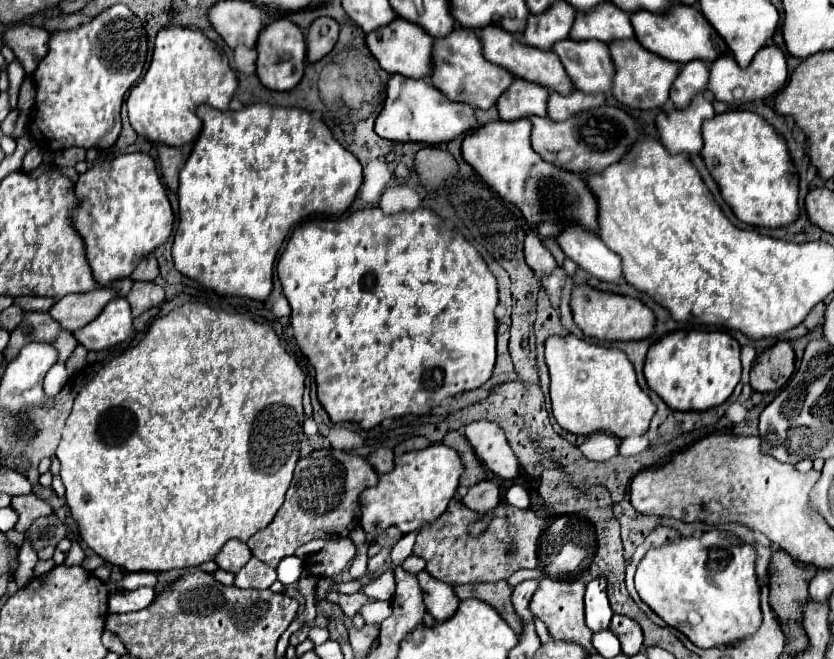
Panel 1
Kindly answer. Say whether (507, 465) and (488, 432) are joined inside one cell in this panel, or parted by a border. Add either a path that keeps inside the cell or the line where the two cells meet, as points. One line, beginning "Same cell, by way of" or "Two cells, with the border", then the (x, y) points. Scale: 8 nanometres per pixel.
Same cell, by way of (497, 447)

